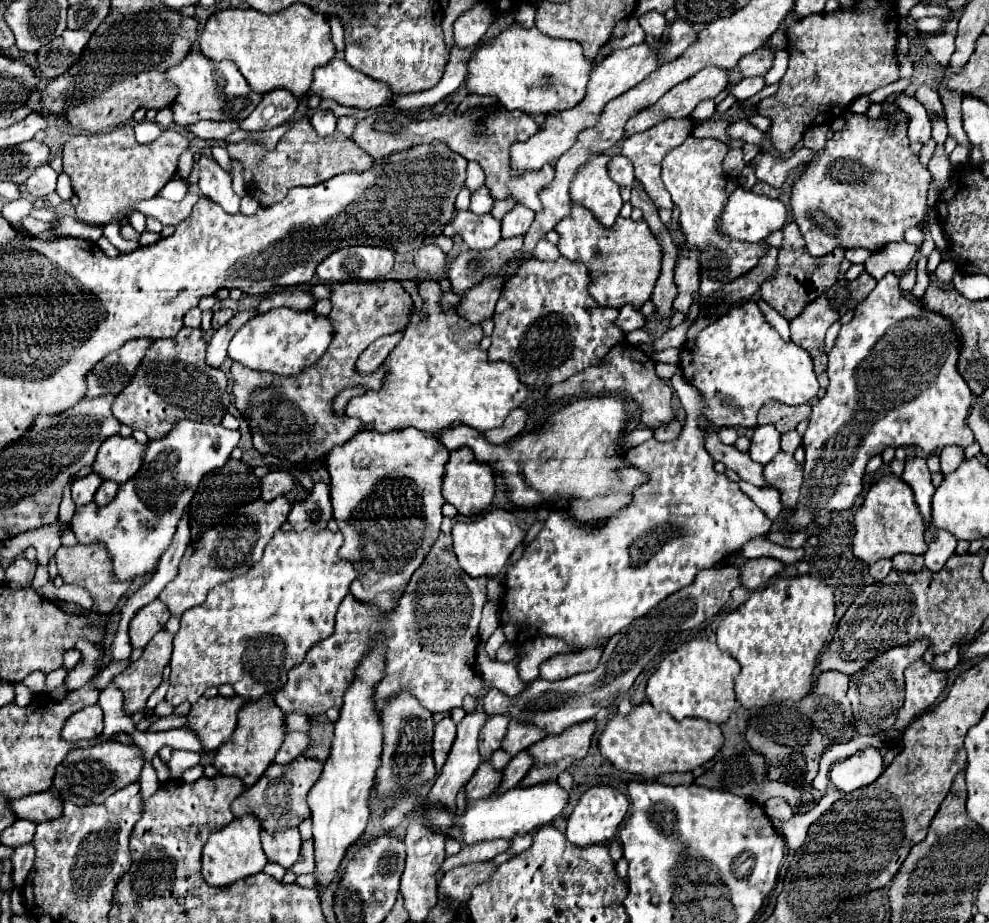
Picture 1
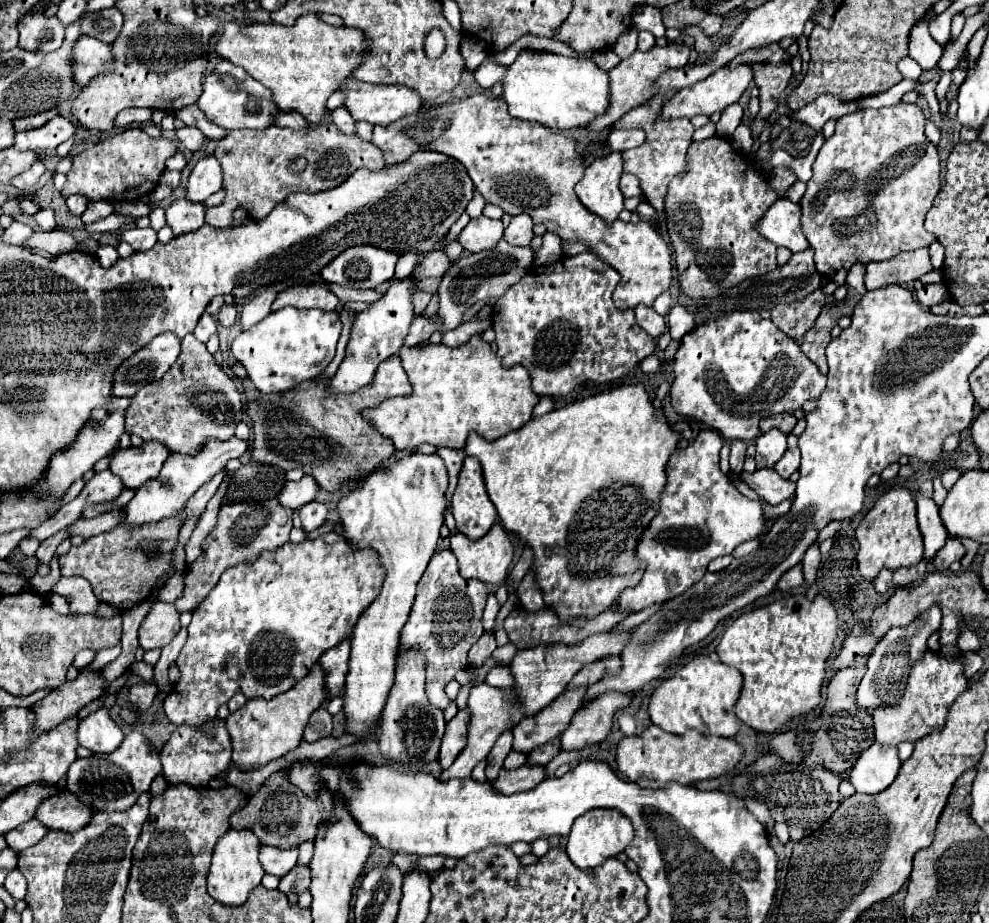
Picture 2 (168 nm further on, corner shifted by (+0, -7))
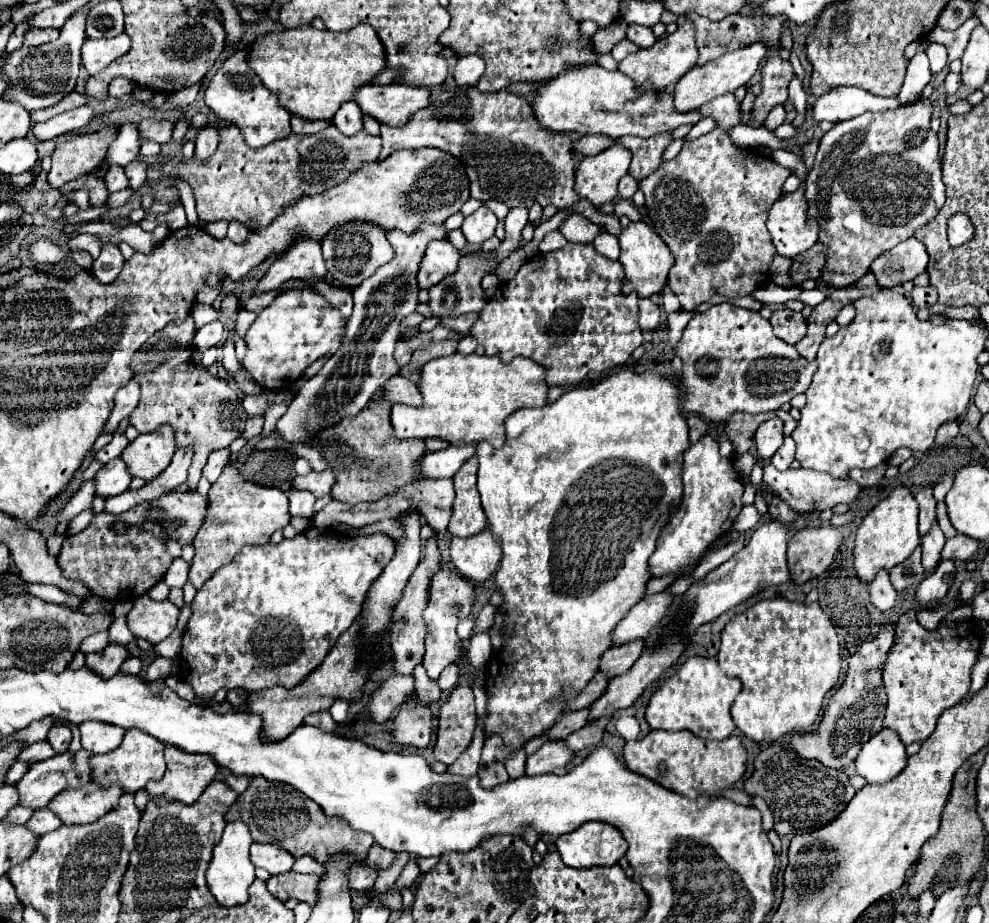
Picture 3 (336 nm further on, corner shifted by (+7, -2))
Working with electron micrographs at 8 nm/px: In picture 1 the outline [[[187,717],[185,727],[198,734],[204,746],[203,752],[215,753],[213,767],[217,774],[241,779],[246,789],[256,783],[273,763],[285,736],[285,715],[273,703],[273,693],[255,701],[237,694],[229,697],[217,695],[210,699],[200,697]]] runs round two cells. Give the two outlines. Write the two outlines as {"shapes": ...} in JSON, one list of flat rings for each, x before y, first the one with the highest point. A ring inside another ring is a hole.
{"shapes":[[[273,693,250,701,250,704,240,710,232,737,215,750,213,767,216,768,217,774,241,779,246,789,256,783,273,763,275,754,282,745,285,736,284,718,280,708,273,703]],[[237,694,229,697,217,695,210,699,200,697,187,714,185,727,198,734,204,746,203,752,215,753,220,745,232,737,237,725,237,716,250,701,252,700]]]}

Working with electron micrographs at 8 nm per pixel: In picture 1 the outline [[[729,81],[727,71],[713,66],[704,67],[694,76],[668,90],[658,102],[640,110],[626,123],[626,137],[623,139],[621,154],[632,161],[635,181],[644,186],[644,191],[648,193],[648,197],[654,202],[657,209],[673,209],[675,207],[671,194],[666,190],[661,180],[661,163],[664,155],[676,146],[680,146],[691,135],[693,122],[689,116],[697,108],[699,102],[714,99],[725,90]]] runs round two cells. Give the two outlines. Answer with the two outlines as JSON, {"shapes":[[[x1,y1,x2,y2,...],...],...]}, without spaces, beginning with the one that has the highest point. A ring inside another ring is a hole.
{"shapes":[[[713,66,702,68,702,70,699,70,694,76,683,80,682,83,668,90,658,102,652,104,652,106,648,106,648,108,644,108,644,110,640,110,635,116,632,116,628,120,628,123,626,123,626,136,645,132,645,130,654,127,656,124,659,124,659,122,663,122,663,120,687,119,692,114,692,111,697,108,699,102,707,99,714,99,714,97,725,90,729,81,730,79,727,75,727,71]],[[688,117,680,120,663,120,652,128,648,128,645,132,627,135,623,139,621,154,632,161,635,170,635,181,640,182,644,186,644,191,648,193,648,197,654,202,657,209,673,209,675,207,671,198,671,194,666,190,661,180,661,163,664,155,680,146,693,130,693,122]]]}

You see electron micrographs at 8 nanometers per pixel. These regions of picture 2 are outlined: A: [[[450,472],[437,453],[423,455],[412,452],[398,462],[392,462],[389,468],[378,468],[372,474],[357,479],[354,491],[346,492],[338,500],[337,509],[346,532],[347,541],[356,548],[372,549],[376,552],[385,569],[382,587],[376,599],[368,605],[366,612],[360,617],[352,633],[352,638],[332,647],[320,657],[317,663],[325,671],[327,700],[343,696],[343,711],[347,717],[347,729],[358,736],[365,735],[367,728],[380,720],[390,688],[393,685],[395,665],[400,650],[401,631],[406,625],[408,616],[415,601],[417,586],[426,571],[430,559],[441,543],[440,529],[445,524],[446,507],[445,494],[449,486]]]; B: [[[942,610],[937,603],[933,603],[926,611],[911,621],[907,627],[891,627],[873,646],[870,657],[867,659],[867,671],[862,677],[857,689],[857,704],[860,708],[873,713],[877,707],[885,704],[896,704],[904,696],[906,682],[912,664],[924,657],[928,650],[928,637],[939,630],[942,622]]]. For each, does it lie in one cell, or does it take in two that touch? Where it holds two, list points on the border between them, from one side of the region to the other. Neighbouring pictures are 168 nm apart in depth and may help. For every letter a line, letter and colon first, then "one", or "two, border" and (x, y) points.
A: two, border (349, 640), (348, 668), (345, 674), (342, 694)
B: one

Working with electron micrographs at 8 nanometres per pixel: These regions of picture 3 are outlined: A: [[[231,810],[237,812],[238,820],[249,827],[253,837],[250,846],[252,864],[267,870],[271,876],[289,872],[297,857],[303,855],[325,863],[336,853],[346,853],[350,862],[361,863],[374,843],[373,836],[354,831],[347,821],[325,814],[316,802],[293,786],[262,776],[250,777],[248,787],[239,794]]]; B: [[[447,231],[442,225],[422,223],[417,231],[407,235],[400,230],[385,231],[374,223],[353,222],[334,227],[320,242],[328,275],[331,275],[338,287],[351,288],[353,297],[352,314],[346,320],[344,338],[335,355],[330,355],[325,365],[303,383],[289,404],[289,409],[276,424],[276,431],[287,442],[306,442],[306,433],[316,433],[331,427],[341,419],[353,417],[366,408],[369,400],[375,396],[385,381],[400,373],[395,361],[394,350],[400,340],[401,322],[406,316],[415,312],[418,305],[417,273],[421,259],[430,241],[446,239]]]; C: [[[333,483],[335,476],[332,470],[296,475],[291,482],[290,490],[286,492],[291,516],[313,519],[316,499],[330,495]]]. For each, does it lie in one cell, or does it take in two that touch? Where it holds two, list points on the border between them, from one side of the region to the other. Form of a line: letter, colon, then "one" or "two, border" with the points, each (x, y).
A: two, border (254, 841), (276, 844), (286, 849), (296, 858)
B: two, border (386, 231), (386, 239), (393, 251), (392, 258), (352, 289)
C: two, border (290, 489), (307, 490), (316, 498)

